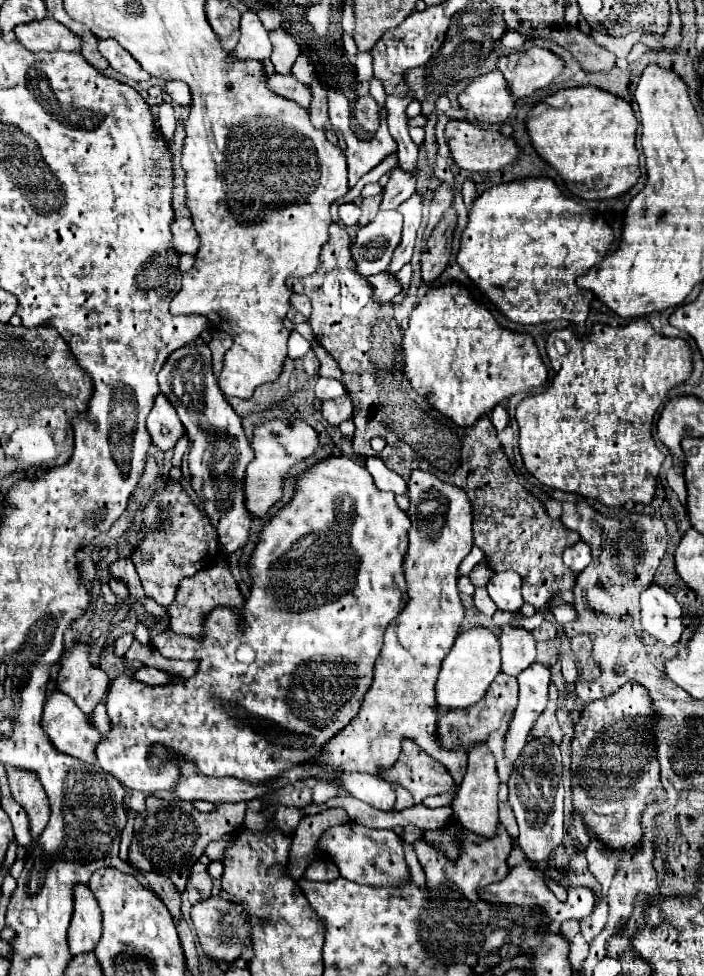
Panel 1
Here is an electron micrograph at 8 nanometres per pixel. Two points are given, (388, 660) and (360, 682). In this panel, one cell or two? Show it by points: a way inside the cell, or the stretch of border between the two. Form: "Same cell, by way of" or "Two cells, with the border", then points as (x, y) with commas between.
Two cells, with the border (351, 721), (357, 717), (357, 713), (359, 713), (363, 704), (364, 696), (371, 688), (375, 661), (379, 658), (384, 645), (385, 629), (392, 621)

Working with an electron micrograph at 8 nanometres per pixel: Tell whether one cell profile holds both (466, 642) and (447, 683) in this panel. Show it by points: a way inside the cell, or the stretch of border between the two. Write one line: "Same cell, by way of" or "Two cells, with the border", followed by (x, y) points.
Same cell, by way of (448, 683)

